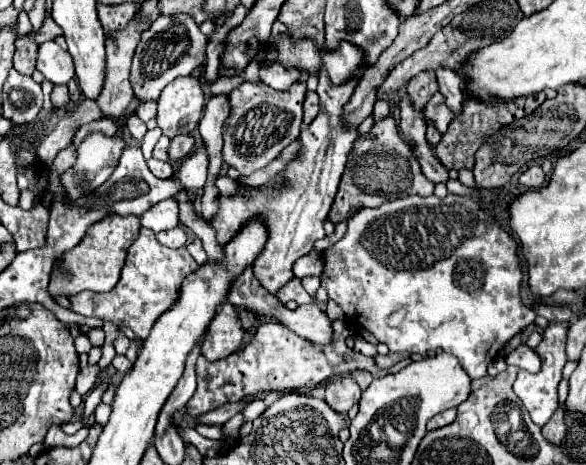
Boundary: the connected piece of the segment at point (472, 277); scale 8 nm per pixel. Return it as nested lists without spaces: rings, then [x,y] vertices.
[[[447,194],[445,198],[437,198],[437,196],[405,196],[405,198],[397,198],[393,202],[385,202],[379,208],[361,208],[357,210],[357,214],[353,218],[349,218],[347,224],[347,232],[345,236],[335,242],[333,246],[329,246],[323,252],[325,264],[323,264],[323,272],[321,272],[321,286],[327,290],[329,298],[343,308],[343,312],[347,314],[347,318],[361,330],[371,332],[379,342],[387,344],[391,352],[419,352],[419,354],[429,354],[435,352],[437,348],[443,348],[443,352],[453,354],[463,370],[467,370],[467,374],[475,380],[475,378],[483,378],[487,376],[487,364],[499,354],[499,350],[503,348],[503,344],[507,340],[511,340],[517,332],[521,332],[527,324],[535,322],[537,314],[523,306],[521,296],[519,296],[519,286],[521,286],[521,266],[519,266],[519,258],[517,258],[517,244],[515,240],[501,230],[499,226],[495,226],[491,222],[491,218],[475,204],[475,200],[465,198],[465,196],[455,196],[455,194]]]

